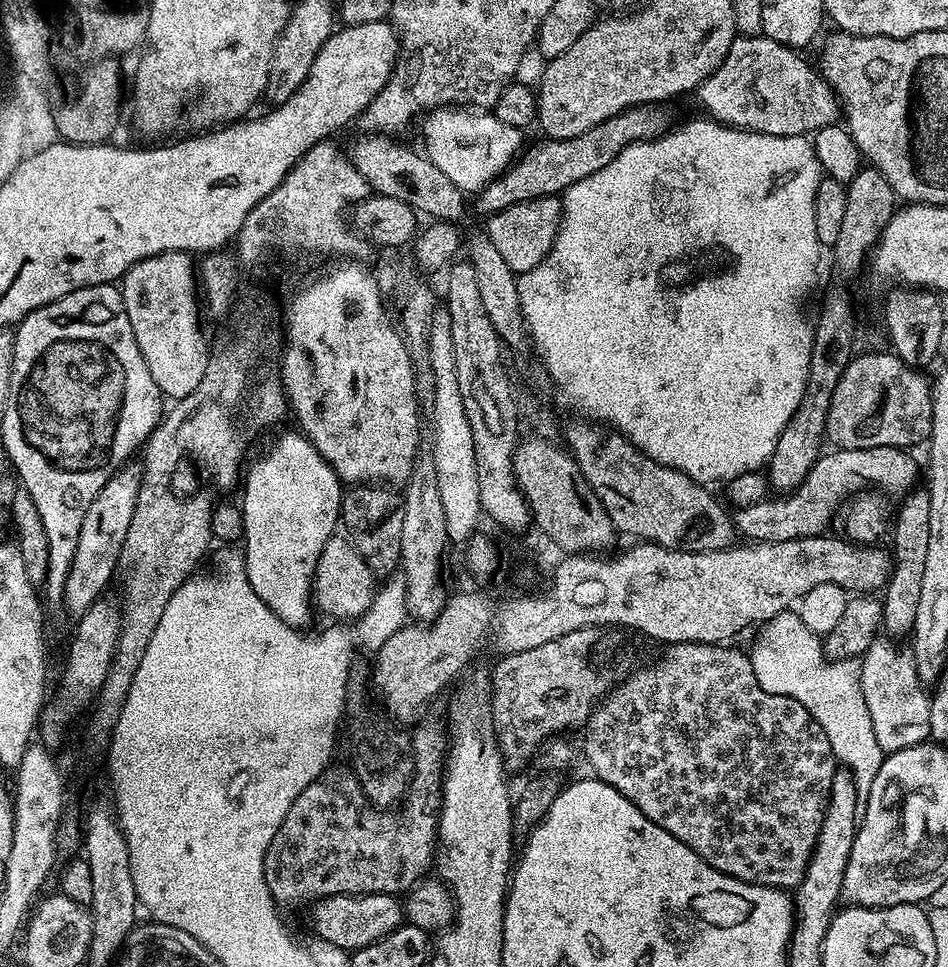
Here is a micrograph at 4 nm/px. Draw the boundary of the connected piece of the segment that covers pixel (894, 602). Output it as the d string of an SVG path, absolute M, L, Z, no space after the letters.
M915 489L902 504L898 518L894 520L892 539L893 566L891 575L886 584L883 605L883 627L887 628L889 635L894 638L907 635L917 614L919 595L922 594L923 573L926 570L927 547L930 535L930 508L931 498L927 489Z

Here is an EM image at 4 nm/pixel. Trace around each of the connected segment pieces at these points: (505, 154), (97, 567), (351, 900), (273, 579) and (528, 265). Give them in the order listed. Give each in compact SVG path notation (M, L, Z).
M445 106L429 111L423 117L423 120L423 155L427 156L430 162L434 162L434 166L438 166L438 170L442 170L442 174L446 174L446 178L450 178L450 182L454 182L454 186L458 186L461 193L464 194L467 194L467 192L479 194L491 180L495 180L498 176L503 176L521 151L521 129L506 125L488 110L461 110L456 106Z
M129 462L123 468L111 473L104 484L104 489L93 500L87 501L88 509L80 523L78 534L78 550L74 552L74 562L68 575L68 585L64 591L62 608L78 618L90 610L96 600L105 595L104 587L115 577L122 559L126 532L130 530L130 520L134 518L134 510L140 497L140 483L144 469L139 463Z
M371 892L365 896L326 896L323 900L315 901L310 911L312 928L321 936L321 941L345 950L370 946L386 938L406 920L403 903L386 892Z
M284 432L268 448L268 456L260 456L246 468L243 477L244 502L244 536L242 539L242 555L244 572L248 576L250 586L266 606L282 622L291 628L307 629L308 619L314 613L314 577L316 563L324 553L324 547L333 539L332 531L342 520L342 505L346 495L342 481L335 470L324 461L322 454L308 441L308 437L296 432Z
M543 196L537 200L515 204L494 216L487 217L487 238L494 244L494 249L498 250L512 273L533 272L539 264L547 261L557 243L557 237L561 234L560 202L560 196Z

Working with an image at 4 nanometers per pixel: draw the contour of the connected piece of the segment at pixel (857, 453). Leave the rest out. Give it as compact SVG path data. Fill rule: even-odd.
M841 447L839 451L825 451L816 461L815 466L806 474L802 486L798 486L783 498L769 498L739 509L735 513L737 516L734 516L734 524L739 535L741 532L744 536L750 536L749 539L754 542L819 536L827 529L824 527L831 522L832 515L836 511L837 513L841 511L845 503L844 496L851 497L857 491L856 484L862 483L863 480L869 480L872 483L869 485L879 486L881 489L889 488L892 492L900 492L903 488L908 490L913 487L912 479L916 476L916 464L903 448ZM876 484L881 484L881 486ZM840 503L842 503L841 508Z

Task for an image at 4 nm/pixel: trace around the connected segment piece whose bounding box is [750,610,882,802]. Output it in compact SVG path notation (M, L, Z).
M787 610L774 617L766 628L772 640L758 645L750 652L754 676L766 694L788 696L820 723L822 730L826 730L826 738L830 738L830 746L837 761L851 770L856 780L858 798L862 802L867 801L870 786L880 769L882 753L878 738L874 738L870 710L866 710L866 698L860 689L857 661L848 659L829 662L821 641L816 638L812 638L805 648L792 648L792 632L805 631L803 619L793 612Z

